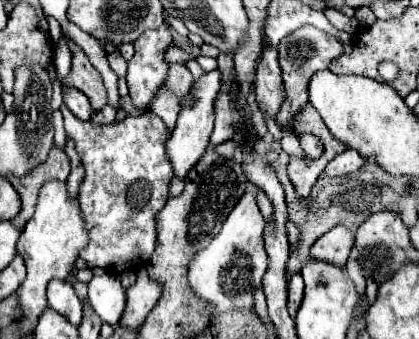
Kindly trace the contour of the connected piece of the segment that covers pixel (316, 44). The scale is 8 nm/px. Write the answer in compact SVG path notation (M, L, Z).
M308 27L308 29L298 29L294 31L290 37L280 41L278 47L278 61L280 61L280 69L282 69L282 83L286 89L286 101L282 103L282 111L278 111L278 125L282 129L292 131L292 123L294 123L294 113L300 113L310 101L308 101L308 83L310 77L322 69L328 69L330 61L334 61L336 57L340 57L344 53L342 43L338 43L332 35L316 29L316 27Z

